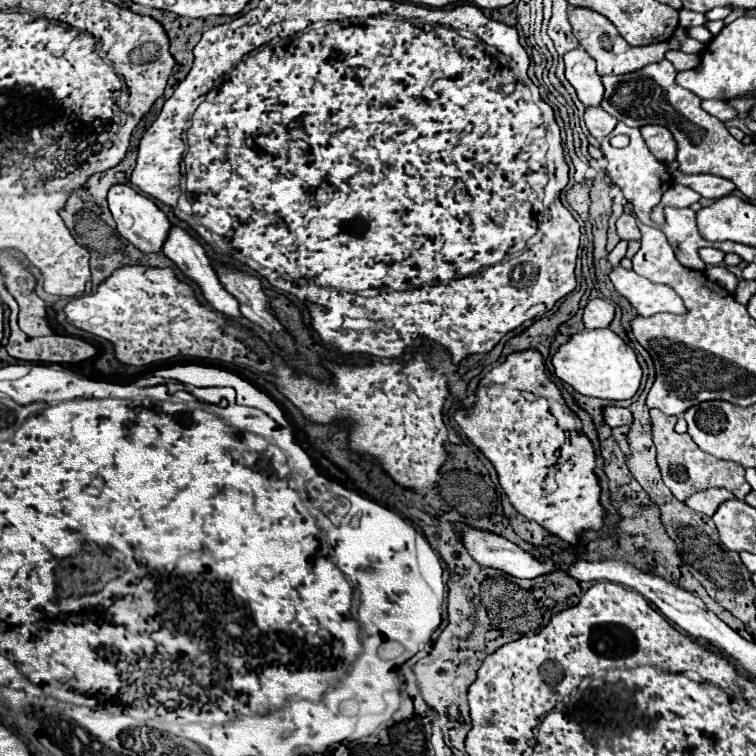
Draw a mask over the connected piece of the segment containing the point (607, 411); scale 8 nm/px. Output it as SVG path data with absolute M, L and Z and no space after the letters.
M604 408L604 420L610 428L618 428L618 426L630 426L632 424L632 412L628 408Z

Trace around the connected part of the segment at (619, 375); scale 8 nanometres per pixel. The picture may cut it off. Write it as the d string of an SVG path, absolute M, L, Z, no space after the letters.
M610 328L582 330L574 334L564 346L558 348L552 358L552 366L562 382L570 384L580 394L594 398L630 400L638 392L642 380L642 368L634 350Z

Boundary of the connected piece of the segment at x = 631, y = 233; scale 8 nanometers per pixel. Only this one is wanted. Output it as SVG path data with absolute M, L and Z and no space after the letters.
M622 214L616 220L616 228L618 228L618 236L620 240L640 240L640 228L638 228L638 220L632 214Z

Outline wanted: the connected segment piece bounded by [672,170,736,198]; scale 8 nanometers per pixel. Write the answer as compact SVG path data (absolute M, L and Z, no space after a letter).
M676 170L672 174L672 180L678 182L678 184L684 184L684 186L690 186L702 198L722 198L722 196L732 194L734 188L736 188L730 180L720 178L720 176L712 176L712 174L692 174L692 176L686 176L686 174Z

